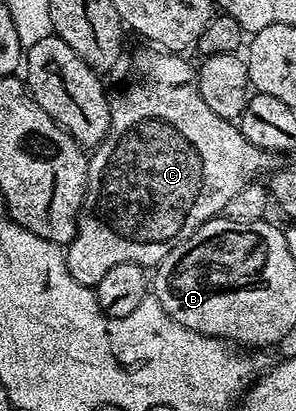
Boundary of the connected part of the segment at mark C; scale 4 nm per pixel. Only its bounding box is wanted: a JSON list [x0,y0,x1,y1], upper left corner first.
[64,46,279,286]

